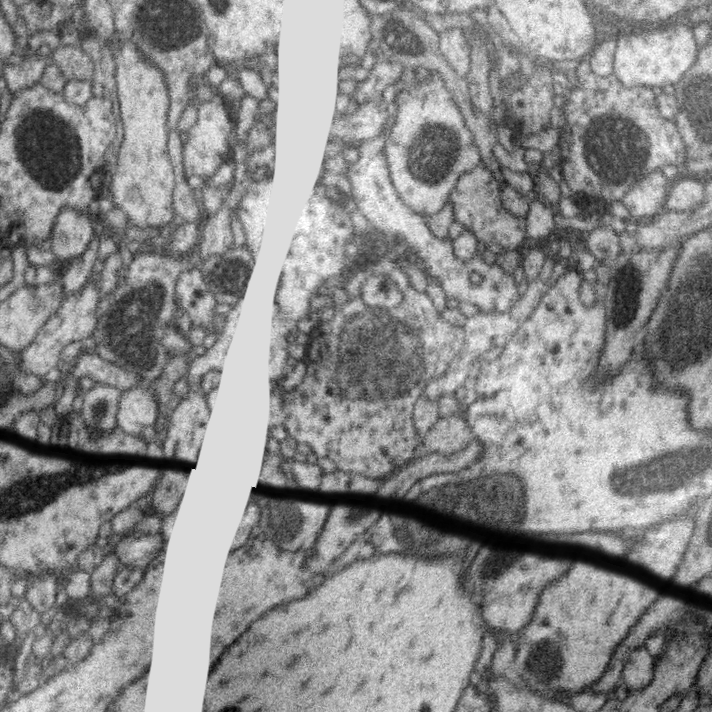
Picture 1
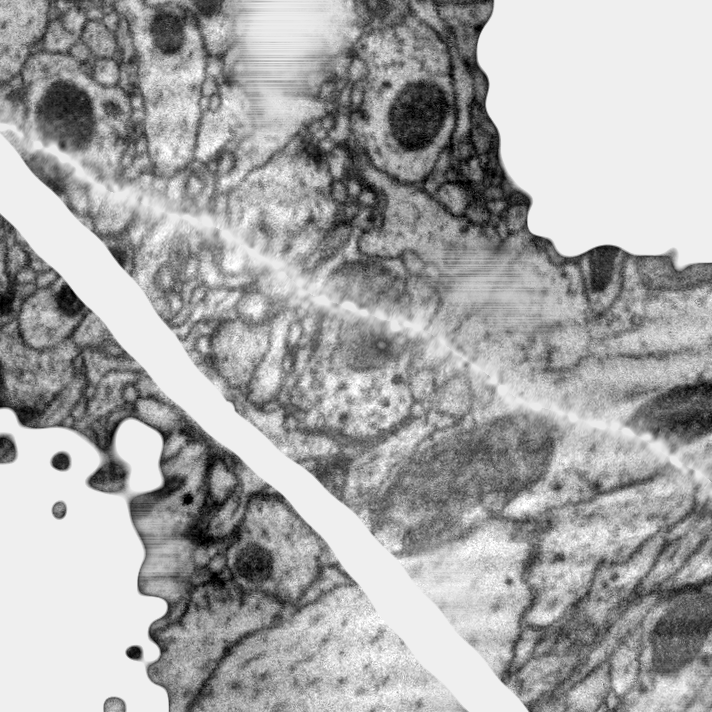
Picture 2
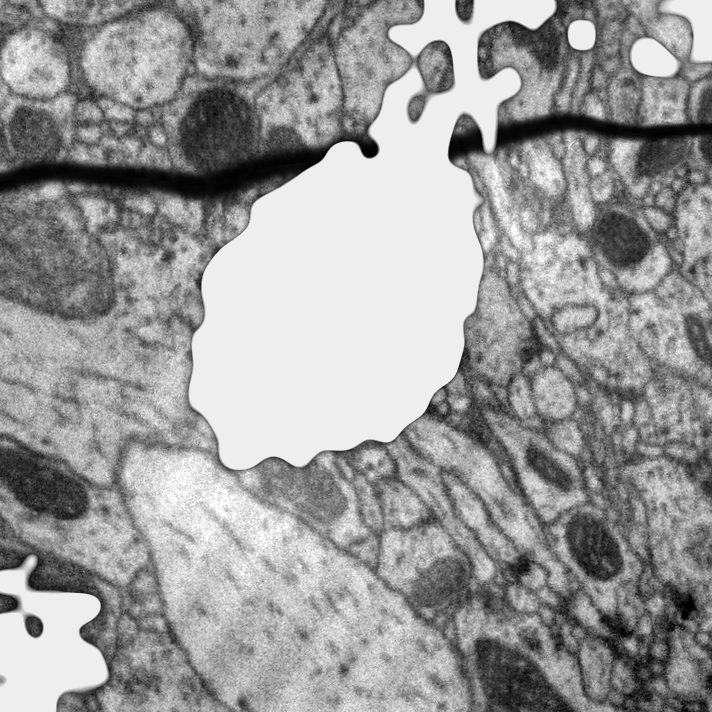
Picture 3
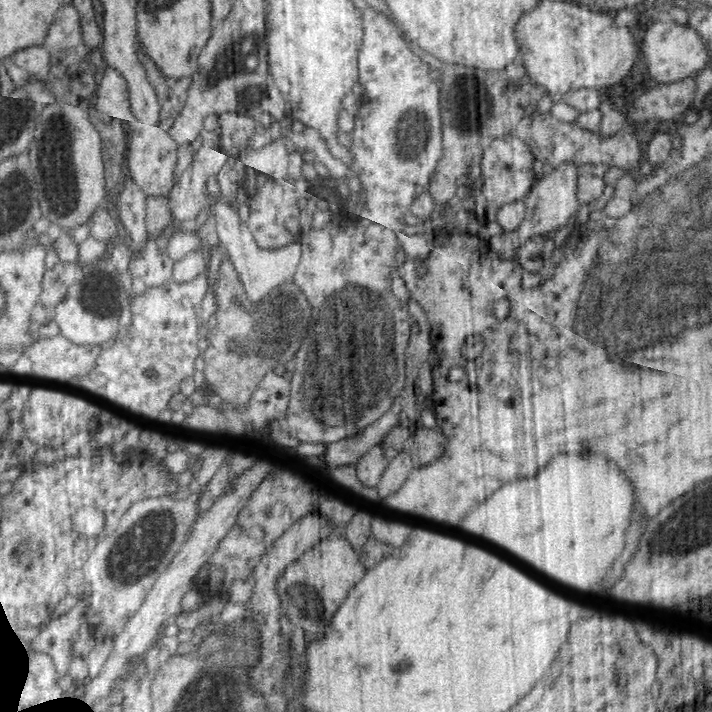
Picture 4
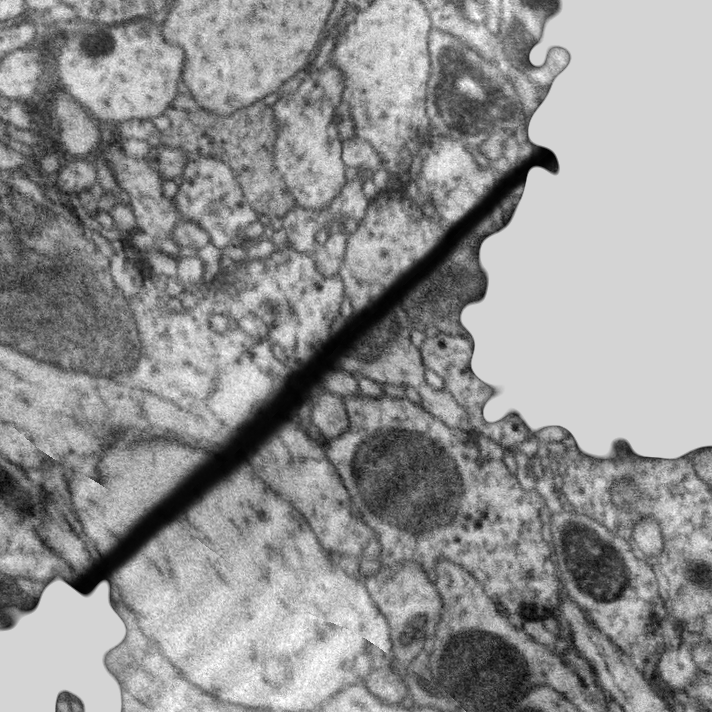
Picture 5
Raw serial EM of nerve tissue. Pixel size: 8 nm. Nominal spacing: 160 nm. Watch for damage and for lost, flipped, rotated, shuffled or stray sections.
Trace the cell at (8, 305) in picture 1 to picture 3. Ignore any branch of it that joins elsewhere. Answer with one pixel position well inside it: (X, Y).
(621, 240)

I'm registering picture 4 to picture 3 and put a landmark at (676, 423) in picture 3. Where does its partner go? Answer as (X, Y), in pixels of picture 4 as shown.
(55, 435)

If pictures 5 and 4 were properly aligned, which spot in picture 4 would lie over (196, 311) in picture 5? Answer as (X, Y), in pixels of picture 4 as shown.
(524, 287)

